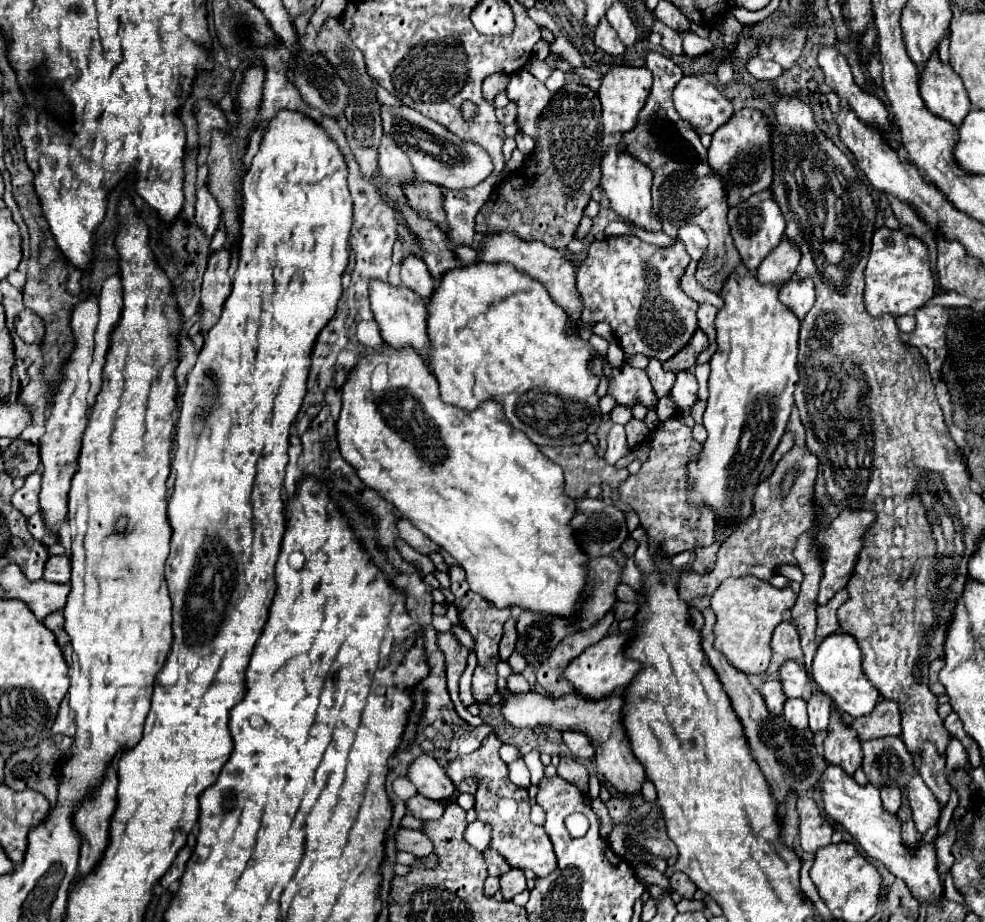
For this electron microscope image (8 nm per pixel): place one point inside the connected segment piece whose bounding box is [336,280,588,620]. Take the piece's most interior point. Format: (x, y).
(480, 489)

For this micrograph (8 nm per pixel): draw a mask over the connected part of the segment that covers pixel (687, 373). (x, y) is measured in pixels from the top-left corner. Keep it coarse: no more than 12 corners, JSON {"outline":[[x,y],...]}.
{"outline":[[692,370],[676,374],[672,400],[678,408],[696,402],[698,382]]}

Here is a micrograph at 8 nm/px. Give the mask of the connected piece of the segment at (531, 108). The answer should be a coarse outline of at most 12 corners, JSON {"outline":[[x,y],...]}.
{"outline":[[528,70],[510,74],[506,94],[518,104],[520,130],[536,138],[536,120],[550,102]]}

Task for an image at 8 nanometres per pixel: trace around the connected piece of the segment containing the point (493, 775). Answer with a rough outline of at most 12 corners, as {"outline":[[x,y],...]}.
{"outline":[[490,732],[446,766],[452,782],[482,780],[476,816],[512,868],[546,876],[556,856],[530,822],[526,788],[510,782]]}

